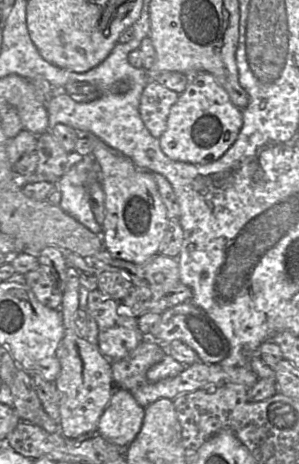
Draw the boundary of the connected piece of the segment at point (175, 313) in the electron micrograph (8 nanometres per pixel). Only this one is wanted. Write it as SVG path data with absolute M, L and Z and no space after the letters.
M191 301L183 302L163 312L158 323L151 329L150 335L166 343L181 341L195 351L200 362L206 364L219 364L230 354L231 346L223 332L202 308Z

